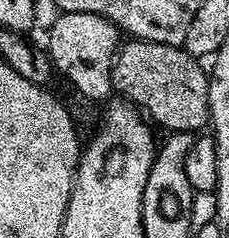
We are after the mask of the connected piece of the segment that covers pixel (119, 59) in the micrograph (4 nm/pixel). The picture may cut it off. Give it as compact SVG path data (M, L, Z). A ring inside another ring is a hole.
M152 44L152 56L156 65L144 60L137 68L128 72L128 56L124 50L117 51L114 63L110 69L110 79L115 91L128 92L137 100L145 113L149 112L169 133L190 132L199 133L200 127L207 125L210 120L208 111L208 86L210 76L207 71L200 69L201 61L185 52L183 47L171 44Z

